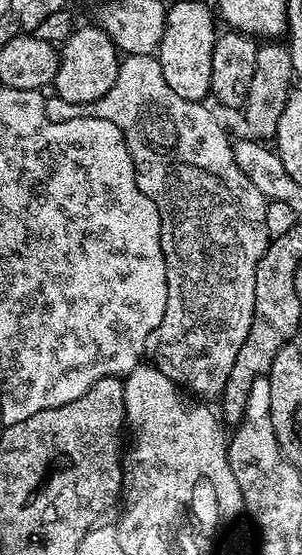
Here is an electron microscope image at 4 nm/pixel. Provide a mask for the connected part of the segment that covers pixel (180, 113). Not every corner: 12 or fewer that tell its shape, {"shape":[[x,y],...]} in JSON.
{"shape":[[123,56],[52,123],[120,127],[160,211],[149,364],[218,399],[248,339],[267,199],[201,101]]}

